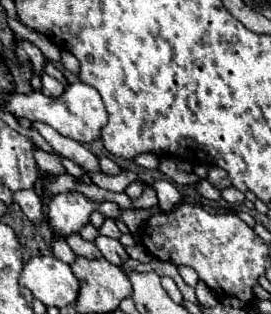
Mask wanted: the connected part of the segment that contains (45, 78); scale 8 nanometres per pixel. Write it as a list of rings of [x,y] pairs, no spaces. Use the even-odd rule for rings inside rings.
[[[46,73],[42,75],[42,93],[46,93],[48,97],[60,97],[62,91],[64,91],[64,85],[58,79],[54,79]]]

